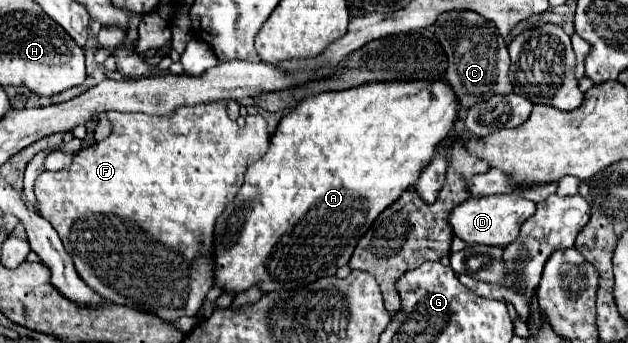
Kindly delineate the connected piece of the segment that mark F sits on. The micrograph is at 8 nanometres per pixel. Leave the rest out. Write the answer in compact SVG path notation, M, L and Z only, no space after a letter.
M208 102L208 104L198 104L198 106L182 106L174 116L170 118L160 118L160 116L146 116L146 114L124 114L124 112L108 112L108 118L114 126L112 134L96 144L90 144L82 150L78 150L72 158L70 168L58 170L58 172L42 172L36 182L34 182L34 194L38 200L38 210L42 216L54 226L58 232L66 252L72 256L74 266L78 276L100 296L112 300L114 304L130 306L142 312L150 312L160 316L162 320L178 320L182 316L196 316L198 310L202 308L202 302L210 288L214 286L214 224L216 218L224 212L226 204L236 196L240 186L244 184L244 172L246 168L260 160L268 146L270 146L270 136L266 132L266 120L262 116L252 116L250 124L240 128L236 122L232 122L226 114L226 102Z

